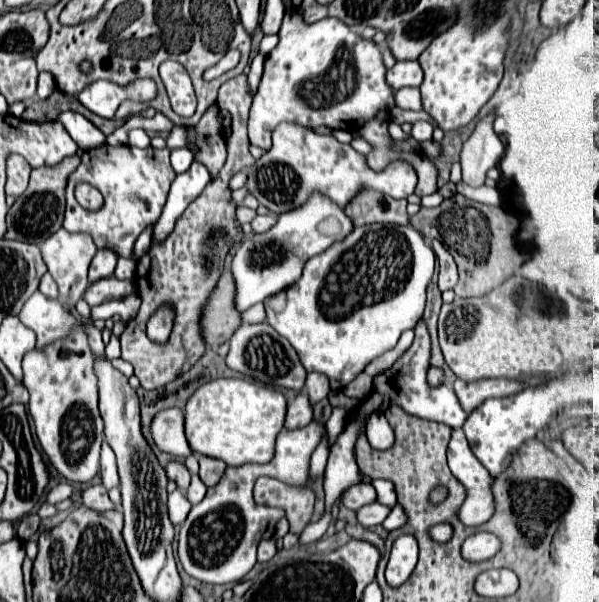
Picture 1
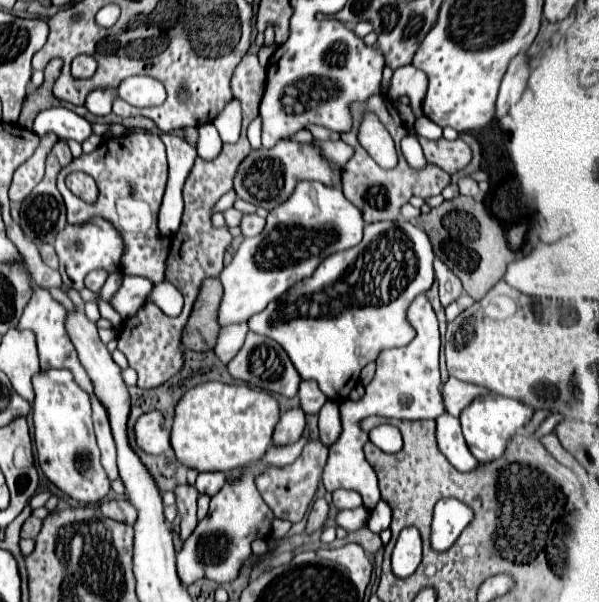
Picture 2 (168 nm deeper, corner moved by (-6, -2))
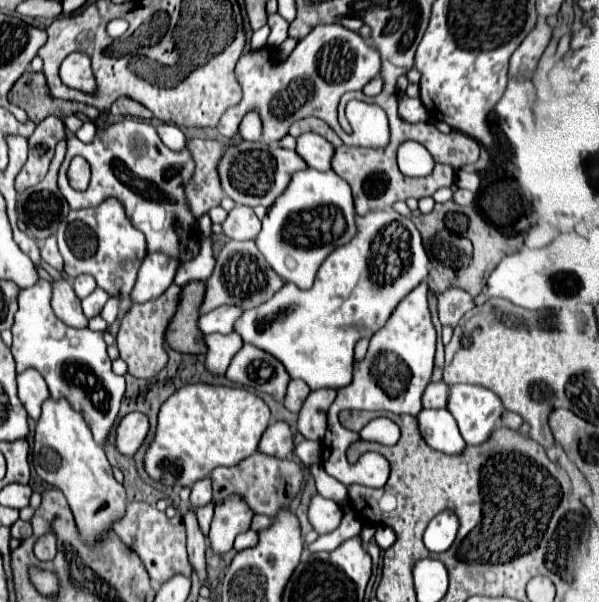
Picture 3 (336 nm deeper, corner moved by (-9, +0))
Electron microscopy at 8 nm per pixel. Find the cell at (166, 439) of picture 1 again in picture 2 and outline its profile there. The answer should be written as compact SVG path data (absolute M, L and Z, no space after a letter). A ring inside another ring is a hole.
M150 411L140 415L138 421L134 423L134 439L136 439L136 445L150 455L162 455L170 451L168 429L164 425L162 413Z

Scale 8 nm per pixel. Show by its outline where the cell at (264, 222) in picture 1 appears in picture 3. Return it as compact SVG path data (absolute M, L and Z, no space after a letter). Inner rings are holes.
M239 205L239 207L235 207L235 209L229 211L229 217L223 223L223 231L225 231L227 237L231 237L235 241L255 239L257 233L261 231L261 221L253 213L251 207Z

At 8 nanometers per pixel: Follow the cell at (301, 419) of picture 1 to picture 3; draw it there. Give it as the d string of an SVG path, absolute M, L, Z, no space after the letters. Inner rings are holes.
M275 421L273 425L269 425L259 443L259 451L281 459L289 457L293 447L293 431L287 421Z

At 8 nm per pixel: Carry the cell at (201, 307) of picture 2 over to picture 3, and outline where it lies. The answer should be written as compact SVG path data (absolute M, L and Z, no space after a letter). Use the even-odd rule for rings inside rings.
M191 281L183 287L179 309L165 333L169 347L179 353L205 353L205 337L197 327L197 321L201 317L199 307L203 303L203 293L205 281Z

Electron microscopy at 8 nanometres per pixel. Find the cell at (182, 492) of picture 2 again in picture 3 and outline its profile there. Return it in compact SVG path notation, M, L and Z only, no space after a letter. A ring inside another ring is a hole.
M187 509L183 515L183 523L187 527L187 551L189 551L189 563L199 573L201 579L205 579L205 535L199 529L199 521L193 509Z

